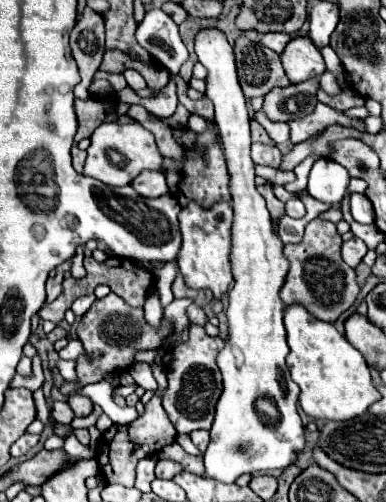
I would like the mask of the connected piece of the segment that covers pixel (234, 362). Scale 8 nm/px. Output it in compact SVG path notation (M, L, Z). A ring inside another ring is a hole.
M205 29L195 39L195 53L209 71L205 79L205 95L215 105L215 123L223 143L233 199L231 205L235 211L231 225L231 271L235 285L229 291L229 307L225 309L229 333L225 347L217 353L223 393L217 401L215 421L209 431L211 441L205 451L205 477L221 483L235 483L243 473L257 475L291 467L297 461L297 455L305 449L305 429L297 413L299 387L291 381L285 365L289 347L283 327L285 305L279 291L289 271L289 259L283 253L283 241L273 231L265 199L255 187L255 163L249 155L249 115L237 79L233 47L219 29ZM259 397L269 397L273 401L279 411L277 421L267 423L263 419L255 407Z

